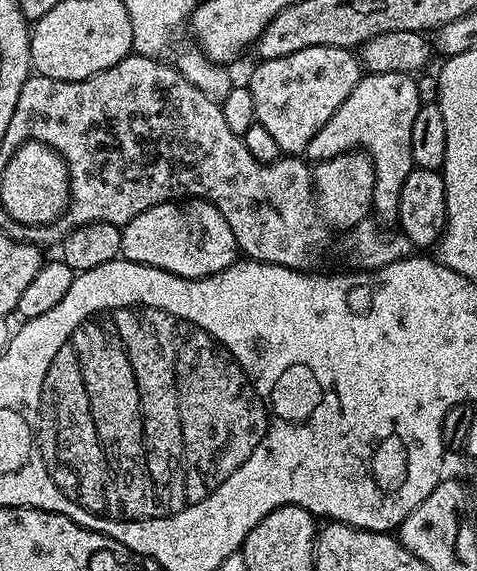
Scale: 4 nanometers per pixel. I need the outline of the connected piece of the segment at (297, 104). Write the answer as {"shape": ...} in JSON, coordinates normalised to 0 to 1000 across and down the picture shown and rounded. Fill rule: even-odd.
{"shape":[[[681,79],[545,107],[539,116],[516,137],[524,166],[532,166],[537,217],[558,222],[595,271],[629,271],[644,263],[650,243],[725,180],[725,166],[751,152],[759,133],[753,98],[738,86]]]}

